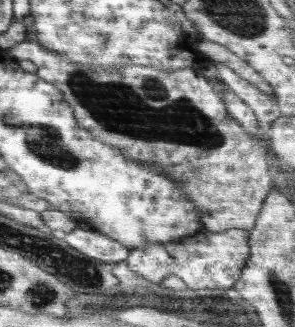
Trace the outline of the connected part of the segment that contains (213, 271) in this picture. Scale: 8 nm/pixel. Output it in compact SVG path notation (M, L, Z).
M231 229L225 233L211 233L201 230L200 233L184 240L134 249L124 262L131 272L151 283L160 283L169 275L177 275L191 290L231 288L237 283L241 269L250 255L249 233L246 231Z

